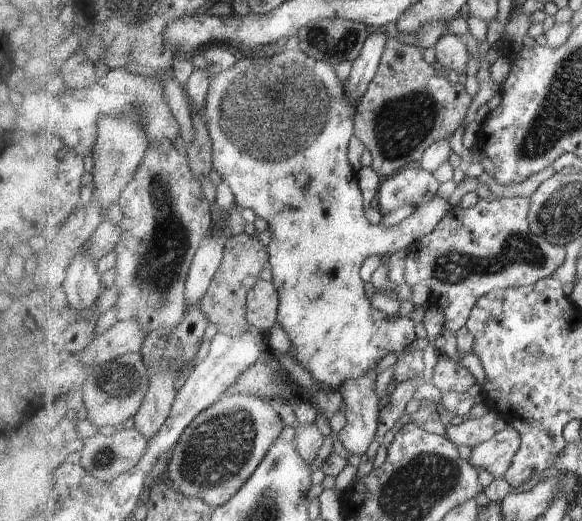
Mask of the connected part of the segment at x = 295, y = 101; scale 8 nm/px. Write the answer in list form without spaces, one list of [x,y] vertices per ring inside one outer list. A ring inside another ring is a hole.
[[[271,43],[271,45],[259,45],[259,47],[244,47],[234,45],[231,49],[237,55],[238,61],[230,68],[221,71],[216,77],[210,80],[210,90],[207,96],[207,103],[206,103],[206,111],[205,117],[207,118],[208,128],[213,140],[213,147],[214,147],[214,169],[219,173],[220,177],[225,180],[233,190],[233,193],[236,197],[236,205],[238,208],[243,209],[245,207],[249,207],[252,211],[257,215],[257,217],[262,217],[267,223],[270,225],[270,230],[272,231],[271,241],[267,245],[268,250],[270,253],[270,267],[272,268],[272,272],[274,273],[272,282],[274,286],[277,288],[280,304],[278,307],[278,322],[282,325],[284,329],[284,335],[289,337],[292,347],[293,347],[293,354],[296,357],[296,361],[299,363],[299,366],[302,369],[307,370],[310,375],[315,379],[315,381],[323,384],[324,386],[328,386],[329,388],[333,388],[340,391],[340,387],[345,385],[346,381],[352,379],[359,379],[363,374],[366,374],[369,369],[375,366],[378,361],[381,359],[385,359],[389,353],[395,353],[397,355],[404,352],[406,349],[409,349],[409,345],[415,341],[415,323],[413,323],[413,319],[410,319],[409,316],[395,316],[393,319],[390,320],[388,314],[380,309],[374,308],[372,306],[372,301],[367,297],[367,293],[365,293],[365,282],[361,280],[361,267],[363,267],[363,263],[371,257],[371,255],[380,255],[382,257],[388,255],[389,253],[397,253],[397,251],[407,251],[408,249],[412,248],[414,245],[419,243],[420,239],[423,239],[426,235],[429,235],[432,231],[437,229],[437,225],[441,223],[441,220],[451,211],[452,205],[449,203],[449,200],[443,199],[441,197],[435,196],[429,203],[423,204],[422,206],[417,207],[414,212],[404,218],[401,222],[399,222],[396,226],[385,227],[383,224],[374,224],[369,221],[367,215],[367,205],[364,203],[364,194],[362,189],[360,188],[360,179],[358,177],[358,172],[353,171],[353,167],[351,167],[351,163],[349,163],[349,141],[351,141],[351,137],[353,137],[355,133],[355,116],[357,111],[357,104],[353,104],[348,99],[348,94],[345,91],[344,83],[345,81],[339,81],[339,77],[337,77],[337,73],[335,73],[335,69],[333,68],[334,65],[329,62],[324,62],[321,60],[313,59],[313,57],[307,57],[305,53],[297,53],[297,50],[291,53],[290,50],[282,50],[280,49],[276,43]],[[280,51],[285,51],[285,53],[281,53],[281,55],[275,55],[275,57],[271,57],[271,59],[253,59],[253,57],[269,57],[274,54],[279,53]]]

